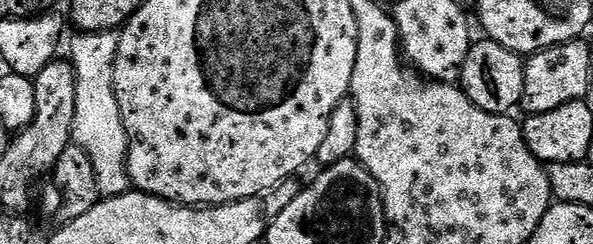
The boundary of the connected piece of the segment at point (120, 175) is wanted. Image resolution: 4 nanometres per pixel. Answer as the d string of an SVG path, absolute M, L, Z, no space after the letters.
M77 31L67 55L76 71L78 99L74 101L74 126L72 143L90 157L94 174L98 178L101 197L120 196L129 191L128 135L124 115L118 110L118 98L114 94L114 58L118 54L119 35L110 32Z

